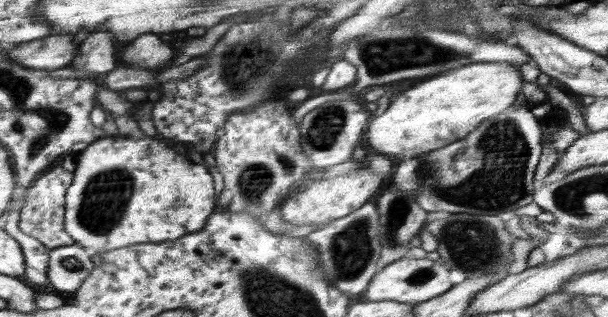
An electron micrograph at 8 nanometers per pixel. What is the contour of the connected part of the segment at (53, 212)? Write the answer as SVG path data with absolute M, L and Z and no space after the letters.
M62 166L50 169L40 175L25 190L26 198L20 211L19 227L24 234L34 237L50 250L59 246L70 246L74 240L68 236L64 228L65 221L65 196L68 187L72 184L73 172L65 170Z

